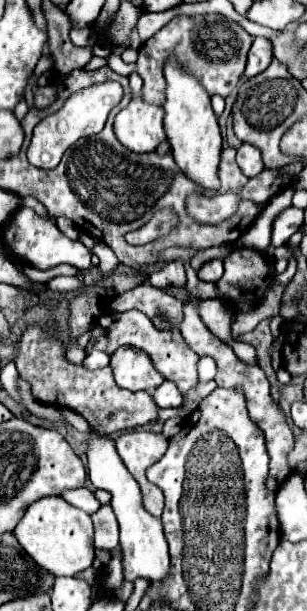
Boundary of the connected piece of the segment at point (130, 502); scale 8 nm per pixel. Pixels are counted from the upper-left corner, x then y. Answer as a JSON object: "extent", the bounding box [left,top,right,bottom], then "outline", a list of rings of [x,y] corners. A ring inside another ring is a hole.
{"extent":[88,431,170,581],"outline":[[[92,431],[88,437],[88,477],[94,483],[96,489],[106,489],[112,495],[112,509],[116,513],[116,519],[120,523],[120,547],[124,551],[122,567],[124,567],[124,579],[136,581],[136,579],[148,579],[148,581],[162,581],[168,575],[170,569],[170,553],[168,543],[162,533],[162,523],[158,517],[152,517],[142,507],[142,495],[140,487],[134,481],[134,477],[124,467],[120,455],[116,453],[114,441]]]}

